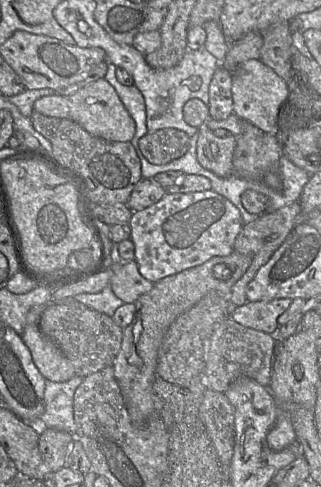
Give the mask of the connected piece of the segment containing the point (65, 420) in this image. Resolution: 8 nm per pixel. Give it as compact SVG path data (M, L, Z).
M74 376L65 382L46 380L44 390L44 413L37 420L37 426L65 431L73 435L76 432L73 412L73 397L84 377Z

